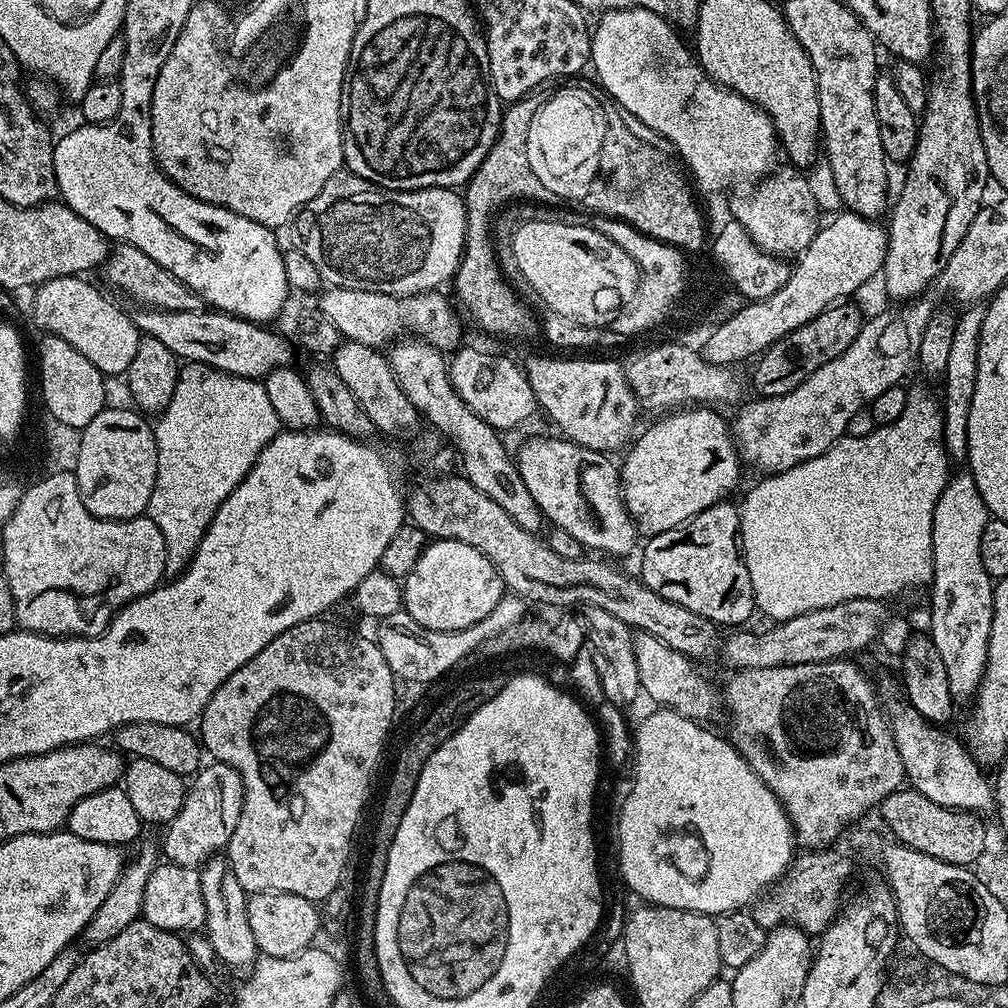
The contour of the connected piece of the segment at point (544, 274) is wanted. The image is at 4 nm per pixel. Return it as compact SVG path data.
M526 221L516 233L512 235L510 241L510 260L518 266L518 270L522 270L522 274L526 278L526 282L530 282L530 286L536 291L539 303L550 310L558 310L558 314L562 314L564 320L573 320L579 324L585 324L588 328L597 326L611 325L618 313L627 305L631 304L632 299L636 297L636 287L640 285L640 271L634 262L634 258L630 258L630 254L614 242L610 242L610 238L606 238L606 234L598 234L598 230L594 230L586 225L563 225L562 222L538 222Z

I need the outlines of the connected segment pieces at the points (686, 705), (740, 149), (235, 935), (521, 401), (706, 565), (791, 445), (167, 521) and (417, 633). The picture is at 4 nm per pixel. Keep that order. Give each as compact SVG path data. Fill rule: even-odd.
M636 632L632 641L634 658L638 658L641 693L645 697L648 695L653 700L653 705L669 708L697 722L708 722L716 712L716 704L718 708L718 688L715 688L702 673L692 669L693 657L658 642L654 634Z
M611 8L597 19L600 20L597 24L595 21L591 29L590 68L600 79L599 87L633 121L636 119L645 124L650 131L657 132L676 147L675 155L682 161L691 183L701 193L720 192L735 180L759 181L773 167L772 159L776 152L778 156L776 128L771 118L731 88L722 88L711 80L694 59L693 49L680 41L681 33L671 23L668 25L664 18L661 13L645 8Z
M217 854L205 860L200 868L202 878L202 898L206 901L206 922L203 931L221 965L228 968L251 969L258 959L254 934L250 931L248 913L249 893L238 883L234 870L228 864L227 855Z
M461 346L451 353L448 360L448 377L454 390L458 390L462 402L466 402L466 406L470 406L470 410L474 410L478 418L485 420L494 429L515 429L523 420L530 419L535 412L538 412L534 390L530 390L527 371L523 367L516 368L515 362L508 356L495 356L494 353L483 352L480 348Z
M721 502L710 506L706 510L702 510L694 518L690 518L685 524L679 524L674 526L674 530L666 530L662 534L657 536L647 537L646 543L648 544L644 548L644 553L640 556L640 572L638 571L639 579L644 581L650 590L654 590L654 594L658 594L662 598L666 598L670 602L674 602L678 606L686 606L686 610L690 610L694 614L698 614L702 618L712 621L717 626L723 626L723 624L736 624L732 626L744 626L748 619L751 618L752 612L757 611L756 599L752 593L752 587L750 586L750 574L746 570L744 565L744 558L742 555L742 549L740 547L740 509L735 503Z
M924 294L911 302L900 302L892 307L896 308L878 313L873 320L872 317L865 319L852 345L838 354L838 358L826 362L826 366L818 366L818 370L814 370L814 374L810 374L810 378L803 380L797 388L790 390L790 394L752 398L752 401L749 399L739 405L736 424L734 420L734 439L736 451L745 465L753 464L761 468L761 473L771 474L785 472L810 458L818 458L818 454L822 454L835 440L847 433L850 418L854 418L858 410L868 408L872 400L882 394L882 390L890 390L903 381L900 379L917 359L922 334L928 319L932 317L934 305L928 294Z
M185 363L179 369L174 398L159 413L155 421L156 445L158 446L158 474L154 482L154 494L150 494L147 515L162 530L166 538L165 577L175 578L187 568L194 558L218 506L230 498L230 494L246 478L246 474L256 464L258 454L282 431L278 414L270 398L266 395L260 380L245 376L231 376L220 372L208 364Z
M505 594L498 602L498 606L494 606L494 610L490 610L490 614L482 618L482 622L474 622L474 626L466 626L453 632L430 630L414 622L414 618L410 618L408 612L401 610L398 614L390 614L390 618L382 618L378 622L377 628L380 629L374 632L374 639L382 650L382 658L386 658L390 670L397 678L401 681L409 680L412 684L428 686L456 670L454 668L468 655L471 657L476 648L482 646L482 642L501 634L508 627L516 626L526 616L524 607L526 604L521 597Z

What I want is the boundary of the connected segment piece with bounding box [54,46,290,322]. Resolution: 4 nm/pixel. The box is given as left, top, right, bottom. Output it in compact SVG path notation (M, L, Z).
M129 47L126 63L122 65L122 74L119 78L120 89L122 90L122 106L116 117L105 124L84 124L79 126L80 128L74 129L73 132L66 133L61 140L59 137L55 141L54 174L56 175L56 191L59 199L67 204L70 210L74 210L74 214L86 218L86 222L90 222L90 226L97 228L103 236L108 237L109 241L132 244L138 250L142 250L142 254L150 254L150 258L154 258L154 262L158 262L158 266L162 266L162 270L170 270L170 274L174 274L174 278L178 278L178 282L190 286L190 290L194 290L194 294L201 296L205 305L211 306L215 311L228 312L232 316L241 316L243 320L272 322L268 320L274 319L283 310L284 303L287 302L288 296L290 297L290 289L286 282L286 266L284 265L282 244L276 241L277 233L258 222L250 222L250 218L246 218L242 214L234 214L230 210L207 204L190 194L186 194L186 190L179 188L156 163L156 155L152 149L152 95L154 94L156 76L160 73L160 63L164 60L165 55L166 52L163 47L161 49Z

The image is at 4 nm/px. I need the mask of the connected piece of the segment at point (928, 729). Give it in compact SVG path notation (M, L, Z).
M903 699L886 704L886 715L888 725L892 727L892 737L898 746L898 754L902 758L904 775L911 787L926 794L930 802L938 802L938 806L977 814L993 811L993 781L984 777L985 769L959 739L956 741L950 733L944 732L948 730L924 720L922 714L918 714L918 710L914 710L914 706Z

